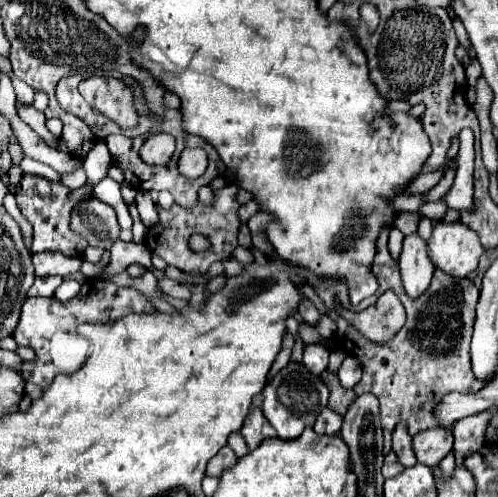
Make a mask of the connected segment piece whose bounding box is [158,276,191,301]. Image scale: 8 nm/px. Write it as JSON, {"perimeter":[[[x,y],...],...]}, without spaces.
{"perimeter":[[[167,276],[158,279],[158,287],[160,287],[163,293],[176,299],[189,301],[191,298],[191,291],[187,287],[175,282]]]}

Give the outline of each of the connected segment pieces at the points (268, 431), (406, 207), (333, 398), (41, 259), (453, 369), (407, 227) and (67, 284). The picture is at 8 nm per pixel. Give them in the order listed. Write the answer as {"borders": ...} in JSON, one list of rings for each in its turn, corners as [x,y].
{"borders":[[[[252,405],[248,419],[244,421],[244,427],[240,429],[240,433],[244,435],[248,449],[256,449],[266,437],[274,437],[276,431],[272,429],[272,425],[268,423],[268,419],[264,419],[264,413],[258,405]]],[[[402,195],[402,197],[394,197],[392,206],[400,211],[416,211],[422,205],[422,197],[420,195]]],[[[324,371],[324,373],[322,373],[322,379],[324,379],[324,383],[326,383],[328,389],[330,389],[330,399],[328,399],[330,403],[328,403],[328,405],[338,407],[340,415],[344,415],[348,403],[352,403],[352,399],[354,399],[356,395],[352,393],[352,389],[344,389],[344,387],[340,385],[338,377],[336,377],[334,373],[330,373],[330,371]]],[[[44,251],[44,253],[34,253],[34,267],[36,267],[36,275],[44,277],[44,275],[72,275],[76,271],[80,271],[84,259],[82,257],[66,257],[62,253],[56,251]]],[[[380,229],[378,241],[376,241],[376,257],[372,263],[372,273],[378,279],[378,295],[386,289],[394,289],[394,293],[400,297],[404,309],[406,309],[406,323],[396,333],[394,339],[390,339],[386,345],[376,345],[368,339],[364,339],[350,323],[340,319],[334,311],[334,299],[336,295],[346,295],[344,283],[330,279],[330,277],[318,277],[310,269],[288,263],[292,271],[298,275],[304,275],[310,285],[314,287],[316,295],[322,299],[322,303],[328,309],[328,317],[336,321],[338,325],[338,341],[340,347],[346,351],[354,351],[356,359],[362,365],[362,381],[356,383],[354,391],[360,395],[364,391],[374,393],[380,401],[380,417],[382,417],[382,431],[384,431],[384,453],[392,449],[392,431],[398,421],[408,421],[408,431],[416,435],[418,431],[426,431],[430,427],[438,427],[438,419],[434,415],[436,405],[442,401],[446,393],[458,391],[458,393],[476,393],[480,391],[480,383],[472,379],[470,369],[470,339],[472,339],[472,327],[474,327],[474,309],[478,301],[478,287],[470,277],[452,277],[446,275],[442,269],[434,271],[430,287],[416,299],[408,297],[404,291],[400,269],[396,259],[388,253],[388,231]]],[[[396,213],[396,217],[392,219],[392,225],[396,229],[400,229],[404,235],[408,235],[408,233],[416,231],[418,219],[420,219],[418,213]]],[[[68,279],[68,281],[64,281],[58,289],[56,289],[56,299],[60,299],[60,301],[70,301],[72,297],[76,297],[80,293],[80,283],[78,281],[72,281],[72,279]]]]}

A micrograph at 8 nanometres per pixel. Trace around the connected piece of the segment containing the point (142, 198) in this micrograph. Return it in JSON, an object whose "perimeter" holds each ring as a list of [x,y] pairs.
{"perimeter":[[[140,193],[140,195],[136,195],[136,207],[138,207],[140,219],[144,221],[144,225],[148,225],[148,227],[158,225],[158,209],[152,199],[148,199],[144,193]]]}

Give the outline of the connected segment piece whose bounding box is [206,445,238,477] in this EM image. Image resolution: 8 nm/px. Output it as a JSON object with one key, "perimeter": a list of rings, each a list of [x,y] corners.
{"perimeter":[[[224,445],[224,447],[216,453],[216,457],[208,463],[206,473],[208,473],[208,475],[216,475],[216,477],[218,477],[218,475],[222,475],[222,471],[232,469],[236,463],[238,463],[236,453],[232,451],[232,447],[230,447],[230,445]]]}

